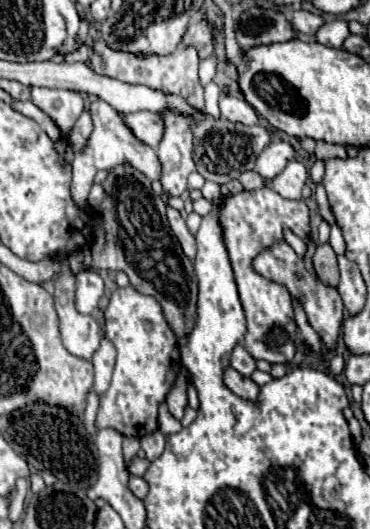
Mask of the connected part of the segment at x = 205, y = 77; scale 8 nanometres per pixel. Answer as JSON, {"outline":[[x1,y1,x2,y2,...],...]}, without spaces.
{"outline":[[212,55,212,57,208,57,208,59,204,59,204,61,200,63,200,83,202,83,202,85,208,85,208,83,214,79,214,75,216,75,216,65,218,65,216,55]]}

